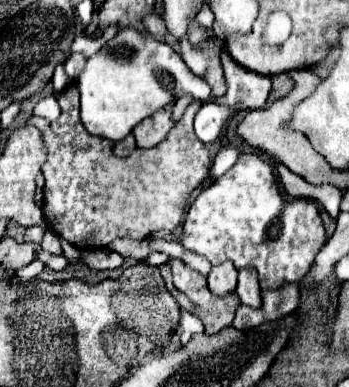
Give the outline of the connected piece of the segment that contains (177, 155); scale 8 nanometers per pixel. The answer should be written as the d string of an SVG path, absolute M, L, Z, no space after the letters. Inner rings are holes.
M68 85L60 95L58 103L62 107L62 115L56 121L46 121L41 117L31 116L28 123L34 123L48 147L48 161L42 167L46 185L44 185L44 219L50 231L58 233L62 239L72 243L78 249L104 249L116 237L130 237L130 239L146 239L158 229L176 229L182 221L184 211L178 207L180 199L190 195L206 177L210 169L210 153L204 143L198 141L192 129L194 115L200 109L200 103L194 101L188 105L184 117L174 125L168 137L156 145L154 149L136 149L130 157L114 157L112 143L104 137L94 137L86 133L80 121L80 93L74 93L74 85ZM154 161L154 181L152 171L148 171L148 163Z

